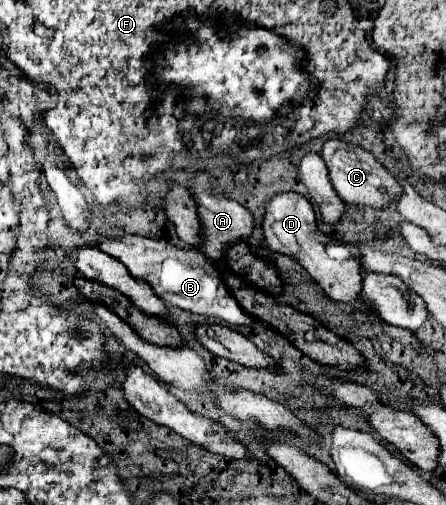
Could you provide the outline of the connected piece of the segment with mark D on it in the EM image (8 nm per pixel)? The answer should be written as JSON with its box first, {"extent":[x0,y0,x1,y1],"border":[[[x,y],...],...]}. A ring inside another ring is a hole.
{"extent":[260,193,370,313],"border":[[[298,193],[272,195],[266,205],[262,233],[264,233],[266,243],[262,243],[260,247],[294,257],[310,273],[310,277],[316,279],[316,283],[328,293],[328,297],[332,297],[336,301],[352,303],[358,309],[370,313],[368,307],[364,307],[364,303],[360,303],[356,299],[356,291],[360,291],[360,269],[362,269],[358,263],[358,257],[352,255],[350,259],[344,259],[344,261],[336,261],[336,259],[328,257],[324,247],[326,247],[326,243],[330,243],[330,237],[326,237],[322,231],[318,231],[314,209],[306,197],[302,197]]]}

